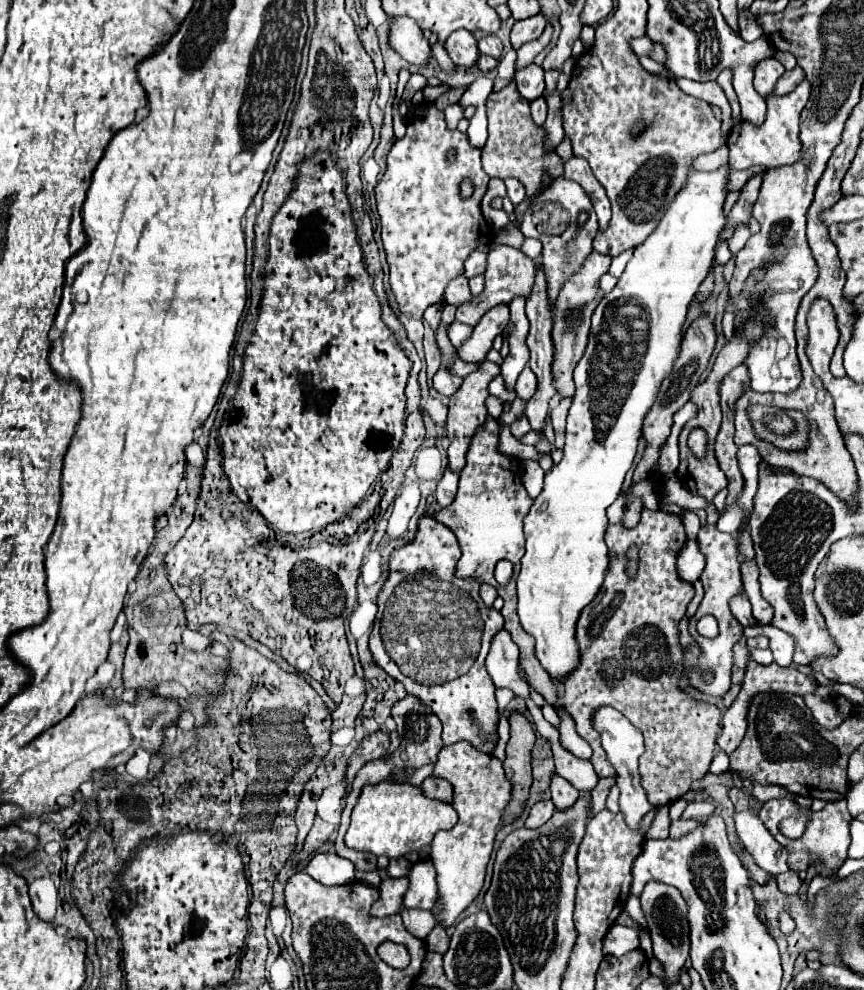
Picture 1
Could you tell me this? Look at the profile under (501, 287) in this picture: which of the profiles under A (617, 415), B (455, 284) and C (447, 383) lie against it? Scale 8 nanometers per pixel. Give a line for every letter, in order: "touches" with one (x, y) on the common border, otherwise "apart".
A: apart
B: touches (464, 302)
C: apart

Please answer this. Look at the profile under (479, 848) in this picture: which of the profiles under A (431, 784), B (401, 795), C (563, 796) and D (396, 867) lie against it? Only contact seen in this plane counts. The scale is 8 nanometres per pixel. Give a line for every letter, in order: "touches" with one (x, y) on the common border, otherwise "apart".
A: touches (448, 782)
B: touches (446, 829)
C: apart
D: apart

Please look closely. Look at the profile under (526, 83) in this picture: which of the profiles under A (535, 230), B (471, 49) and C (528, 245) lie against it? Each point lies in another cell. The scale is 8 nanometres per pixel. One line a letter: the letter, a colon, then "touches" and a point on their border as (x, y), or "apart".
A: apart
B: apart
C: apart

